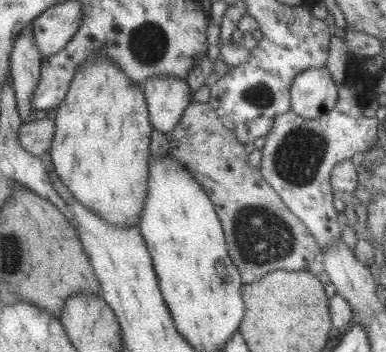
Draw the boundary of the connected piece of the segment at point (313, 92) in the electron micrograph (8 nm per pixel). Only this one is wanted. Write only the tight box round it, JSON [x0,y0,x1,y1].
[289,65,337,118]

